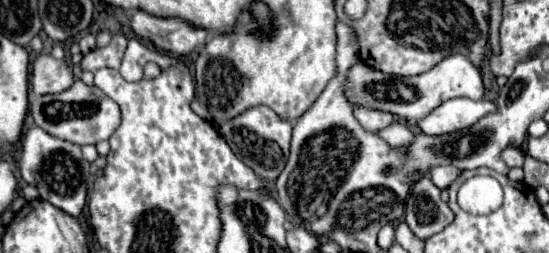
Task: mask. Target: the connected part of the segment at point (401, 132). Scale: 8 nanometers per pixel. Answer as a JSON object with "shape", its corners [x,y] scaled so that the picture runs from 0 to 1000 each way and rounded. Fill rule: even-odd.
{"shape":[[[714,482],[707,506],[696,506],[692,522],[685,522],[696,553],[703,553],[710,569],[710,585],[721,585],[721,593],[736,593],[750,569],[754,553],[754,522],[747,514],[747,498],[740,482]]]}

